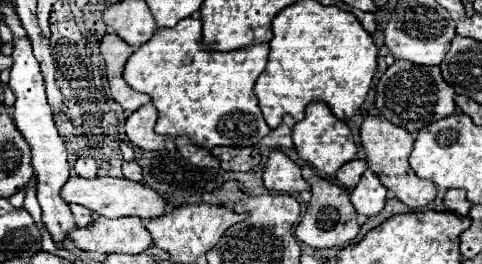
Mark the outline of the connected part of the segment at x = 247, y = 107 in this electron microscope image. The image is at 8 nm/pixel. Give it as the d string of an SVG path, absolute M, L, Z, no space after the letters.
M186 17L176 27L156 29L152 39L134 51L124 65L124 79L136 91L150 95L158 109L156 133L170 137L186 135L204 149L218 145L248 147L256 145L270 131L254 95L254 83L266 69L268 53L268 43L228 53L206 51L200 43L200 21Z

